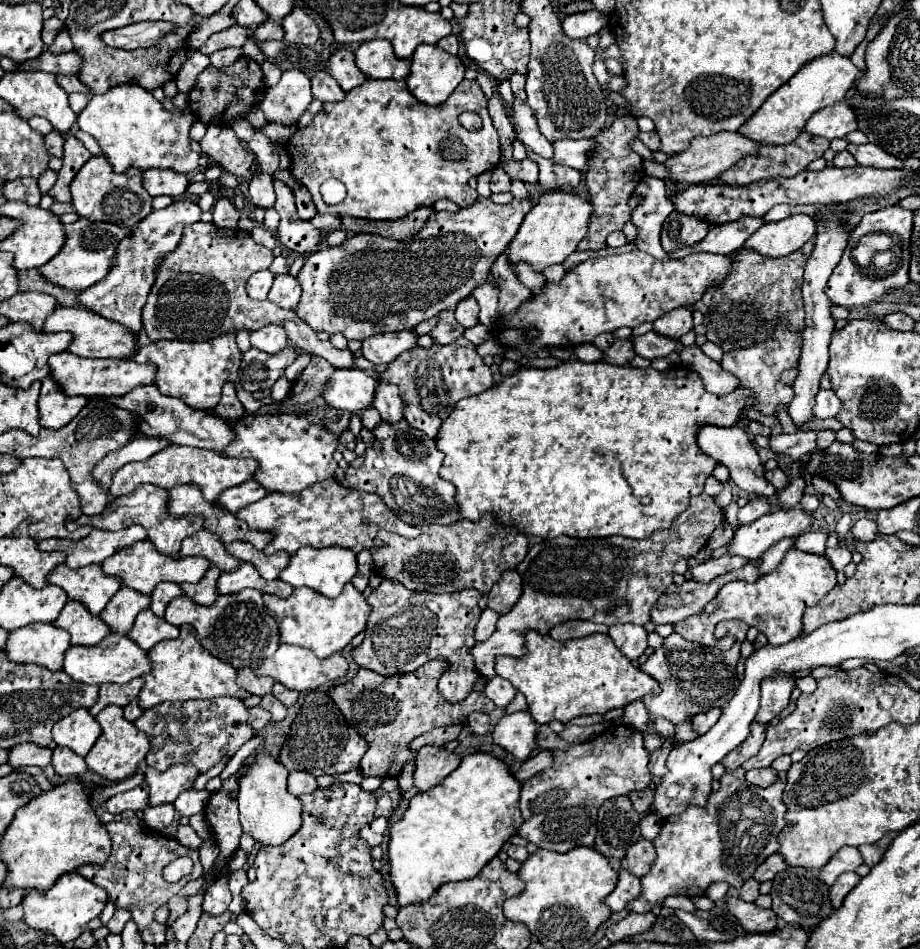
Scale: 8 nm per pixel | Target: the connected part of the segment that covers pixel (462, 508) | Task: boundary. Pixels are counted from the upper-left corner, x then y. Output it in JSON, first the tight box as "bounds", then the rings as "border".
{"bounds":[436,360,754,538],"border":[[[568,360],[554,368],[520,368],[516,374],[506,376],[500,384],[492,386],[490,390],[464,398],[456,404],[452,414],[442,422],[436,440],[436,448],[444,452],[444,464],[440,468],[440,478],[446,478],[456,486],[456,504],[460,518],[478,520],[482,512],[492,512],[496,522],[502,526],[514,526],[520,534],[538,536],[538,538],[556,538],[560,534],[572,538],[604,538],[604,536],[626,536],[626,538],[648,538],[656,530],[670,528],[672,520],[688,508],[692,496],[698,496],[704,490],[706,478],[712,474],[716,462],[700,452],[696,446],[696,434],[702,424],[714,426],[734,426],[738,416],[750,408],[754,402],[750,398],[750,390],[738,388],[732,394],[716,396],[710,394],[700,376],[686,366],[672,366],[666,372],[650,368],[632,368],[632,366],[608,366],[604,362],[584,364],[580,360]]]}

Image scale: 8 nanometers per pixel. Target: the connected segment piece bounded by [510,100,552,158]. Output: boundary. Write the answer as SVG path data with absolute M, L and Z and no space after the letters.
M514 100L514 108L512 108L510 116L512 116L514 128L516 128L518 140L524 146L528 146L532 152L536 152L538 156L552 158L552 144L538 132L534 114L528 108L528 104L526 102L520 102L520 100Z

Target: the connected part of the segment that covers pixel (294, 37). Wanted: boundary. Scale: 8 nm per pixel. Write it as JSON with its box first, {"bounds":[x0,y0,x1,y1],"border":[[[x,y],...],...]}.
{"bounds":[284,8,320,46],"border":[[[294,8],[284,20],[284,40],[288,42],[298,42],[304,46],[314,46],[318,36],[320,36],[320,28],[316,26],[316,22],[308,16],[308,12],[304,8]]]}

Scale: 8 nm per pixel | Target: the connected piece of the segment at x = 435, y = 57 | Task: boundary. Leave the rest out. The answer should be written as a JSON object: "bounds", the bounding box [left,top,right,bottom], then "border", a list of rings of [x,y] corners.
{"bounds":[406,44,464,106],"border":[[[420,44],[412,54],[406,86],[414,98],[424,104],[438,106],[448,100],[456,86],[464,80],[464,64],[438,46]]]}

